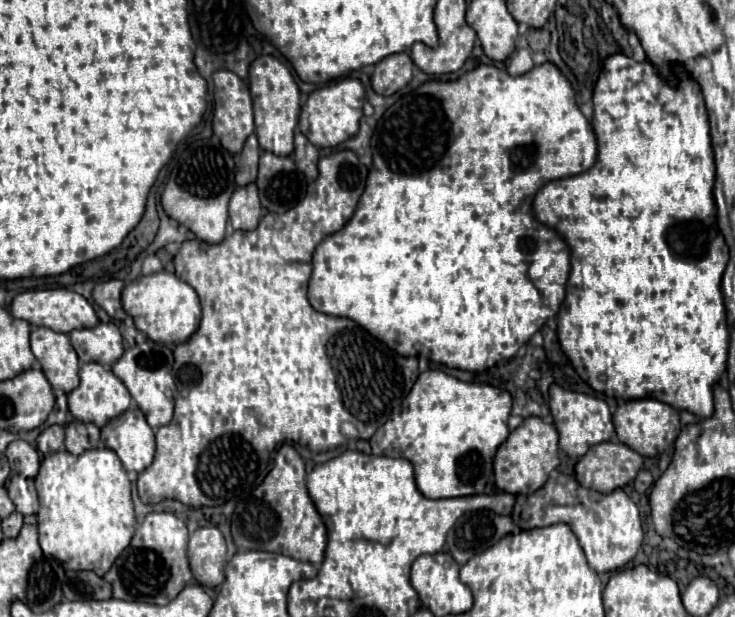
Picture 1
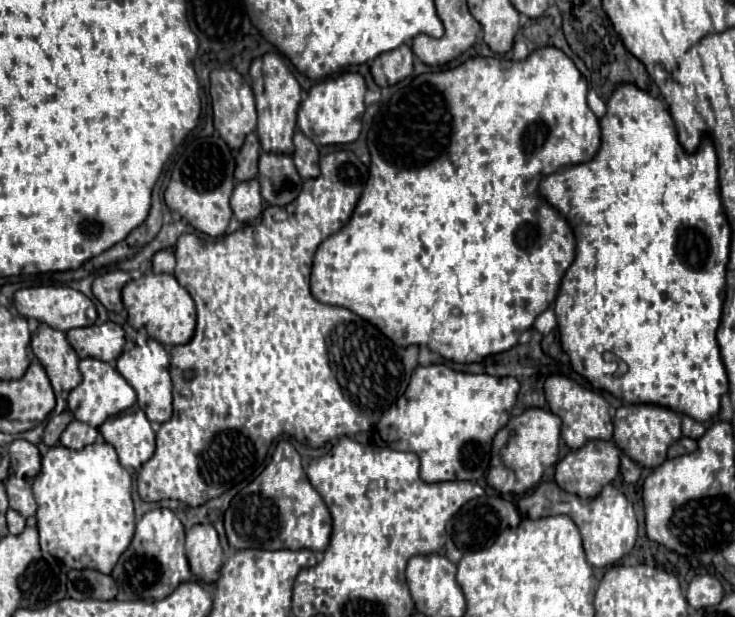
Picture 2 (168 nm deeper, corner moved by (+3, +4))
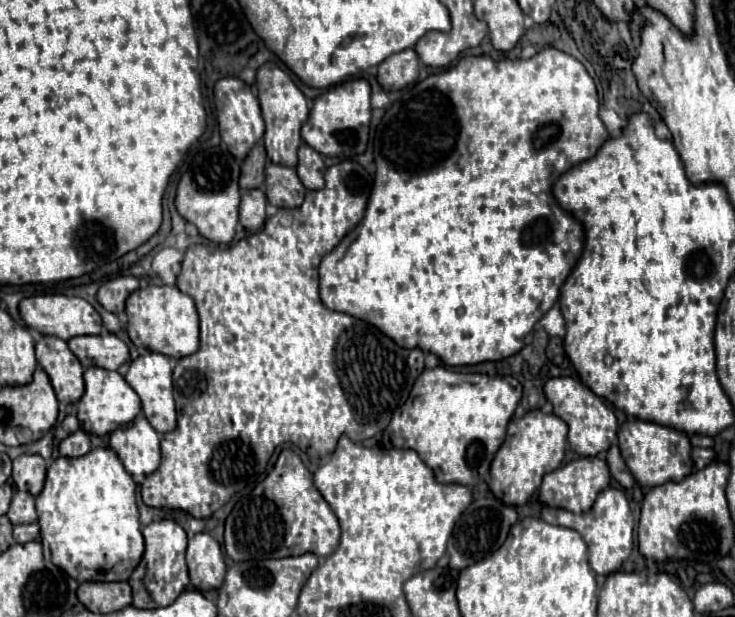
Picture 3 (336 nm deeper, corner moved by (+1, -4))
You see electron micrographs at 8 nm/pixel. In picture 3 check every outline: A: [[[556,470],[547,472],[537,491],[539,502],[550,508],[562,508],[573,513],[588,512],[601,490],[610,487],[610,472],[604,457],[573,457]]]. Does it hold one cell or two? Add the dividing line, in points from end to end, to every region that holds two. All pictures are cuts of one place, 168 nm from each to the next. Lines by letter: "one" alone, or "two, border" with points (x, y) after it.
A: one

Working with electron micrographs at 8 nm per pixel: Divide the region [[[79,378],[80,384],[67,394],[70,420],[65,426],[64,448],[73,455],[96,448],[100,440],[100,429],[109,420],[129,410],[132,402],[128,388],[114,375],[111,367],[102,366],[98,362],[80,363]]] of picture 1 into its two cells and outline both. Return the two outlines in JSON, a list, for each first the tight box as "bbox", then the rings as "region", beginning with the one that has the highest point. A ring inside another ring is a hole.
[{"bbox":[67,362,132,429],"region":[[[98,362],[80,363],[79,378],[80,384],[67,394],[70,418],[95,424],[101,429],[109,420],[129,410],[132,402],[130,392],[124,382],[114,375],[111,367],[102,366]]]},{"bbox":[64,418,100,455],"region":[[[70,418],[65,426],[64,448],[73,455],[98,446],[100,429],[95,424]]]}]

